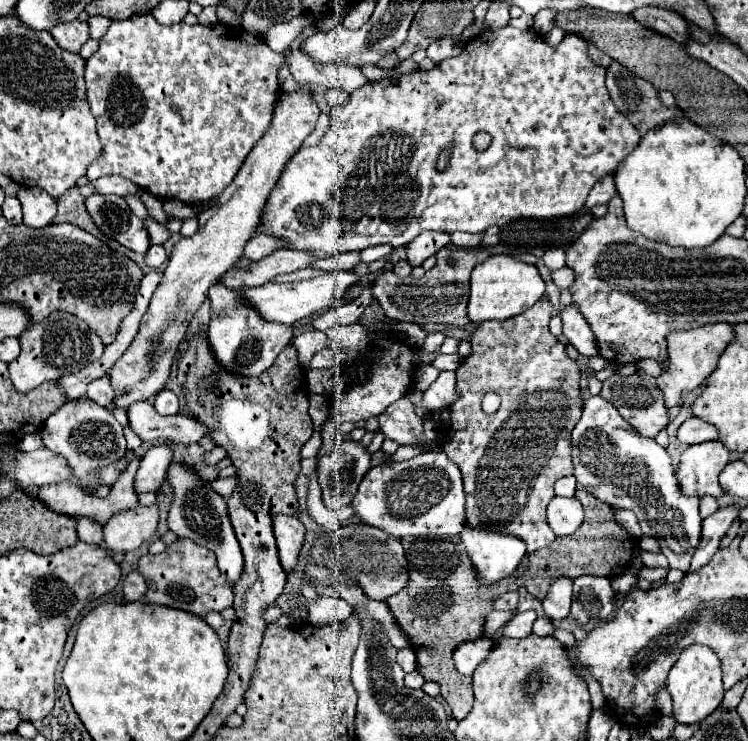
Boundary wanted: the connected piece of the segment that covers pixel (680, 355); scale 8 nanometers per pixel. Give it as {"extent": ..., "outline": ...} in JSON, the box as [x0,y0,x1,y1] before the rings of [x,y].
{"extent":[656,323,732,407],"outline":[[[716,323],[716,325],[702,325],[696,329],[684,329],[684,331],[672,331],[668,335],[668,361],[660,361],[662,375],[656,379],[658,387],[666,395],[666,407],[676,407],[680,403],[680,397],[684,391],[692,391],[700,387],[706,377],[716,369],[720,353],[726,349],[728,341],[732,339],[732,329],[728,323]]]}

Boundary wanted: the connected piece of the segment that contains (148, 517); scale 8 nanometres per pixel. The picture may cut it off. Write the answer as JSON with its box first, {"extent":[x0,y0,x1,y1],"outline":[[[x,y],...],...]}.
{"extent":[104,505,158,553],"outline":[[[136,505],[116,513],[104,525],[104,541],[110,553],[134,551],[150,541],[158,527],[158,505]]]}

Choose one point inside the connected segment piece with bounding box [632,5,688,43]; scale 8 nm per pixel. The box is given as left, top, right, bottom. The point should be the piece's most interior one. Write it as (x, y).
(665, 22)

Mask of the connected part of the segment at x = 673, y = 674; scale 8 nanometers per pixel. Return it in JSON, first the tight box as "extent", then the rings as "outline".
{"extent":[666,645,724,725],"outline":[[[690,645],[690,647],[686,647],[682,651],[680,659],[674,663],[674,667],[668,673],[666,689],[672,695],[674,719],[678,723],[690,725],[690,723],[702,721],[704,717],[708,717],[722,703],[722,697],[724,697],[720,659],[706,645]]]}

